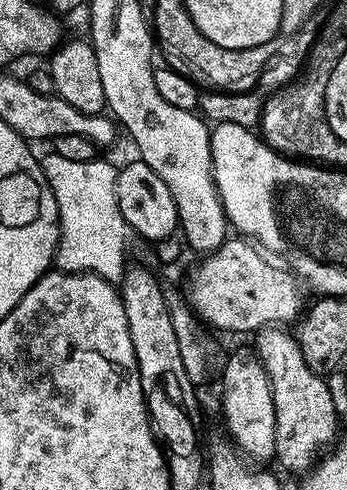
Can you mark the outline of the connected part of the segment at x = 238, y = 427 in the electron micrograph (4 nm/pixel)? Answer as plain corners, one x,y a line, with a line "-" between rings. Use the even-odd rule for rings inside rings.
252,348
231,351
227,356
226,367
221,371
223,377
223,421
227,424
226,436
236,449
248,458
256,457
256,462
267,463
275,455
275,428
277,415
273,407
273,391
269,375

